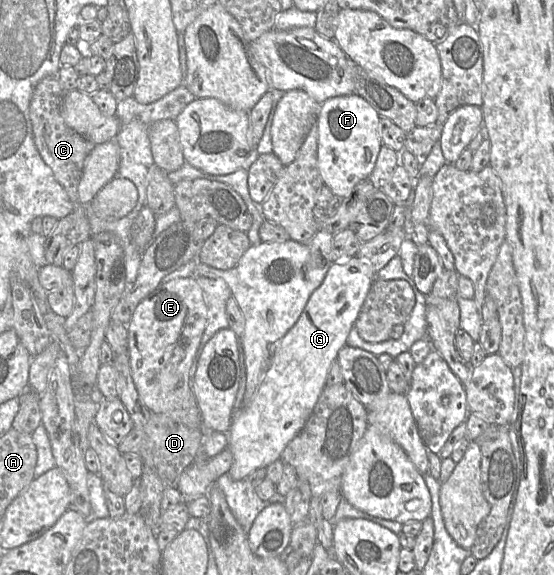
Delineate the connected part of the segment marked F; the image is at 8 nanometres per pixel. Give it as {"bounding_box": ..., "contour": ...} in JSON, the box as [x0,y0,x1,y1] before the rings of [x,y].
{"bounding_box":[317,93,383,198],"contour":[[[355,93],[332,97],[320,104],[317,118],[317,167],[324,185],[338,198],[347,197],[355,185],[373,171],[383,144],[379,119],[376,110]]]}

